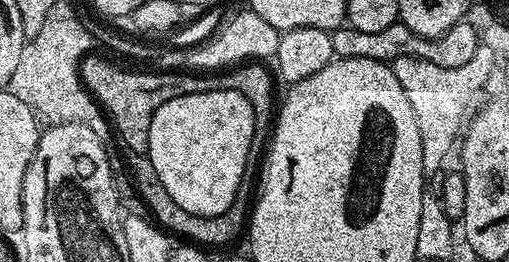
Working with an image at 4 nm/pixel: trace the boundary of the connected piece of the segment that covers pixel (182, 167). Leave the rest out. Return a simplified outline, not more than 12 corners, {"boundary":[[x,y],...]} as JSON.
{"boundary":[[237,91],[179,95],[147,162],[186,213],[234,201],[254,109]]}

